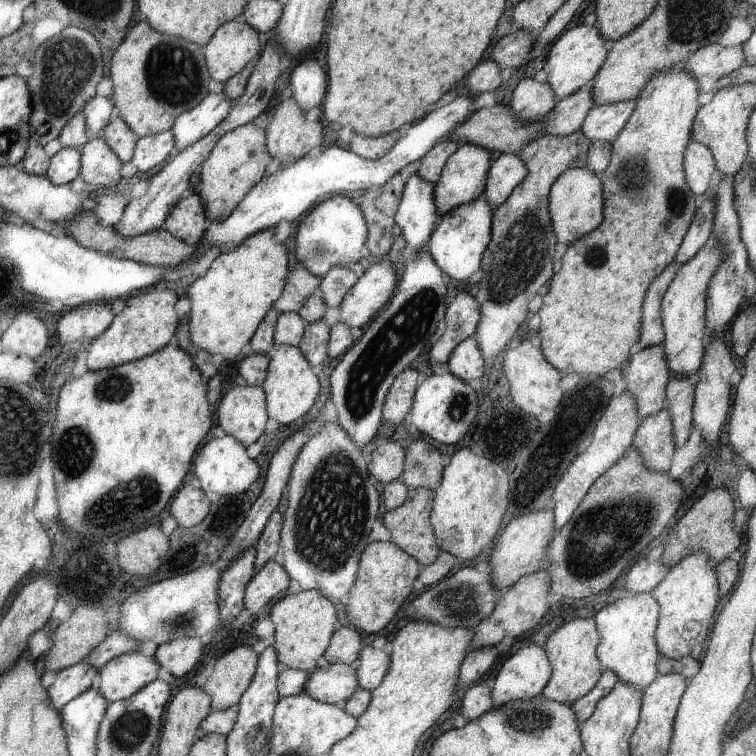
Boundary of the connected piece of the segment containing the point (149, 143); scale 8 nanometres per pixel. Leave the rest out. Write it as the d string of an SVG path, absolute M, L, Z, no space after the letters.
M171 130L139 137L131 158L132 164L136 166L138 171L148 172L170 156L170 150L174 145L174 135Z

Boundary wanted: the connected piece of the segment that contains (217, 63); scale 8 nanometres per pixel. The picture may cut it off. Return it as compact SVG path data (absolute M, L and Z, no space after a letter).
M225 22L205 45L212 78L225 83L258 56L260 34L248 22Z

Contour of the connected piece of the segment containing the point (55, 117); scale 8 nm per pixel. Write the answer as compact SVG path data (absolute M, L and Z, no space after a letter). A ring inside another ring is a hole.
M66 28L42 46L38 46L32 60L34 73L27 78L33 98L30 118L31 142L26 156L17 164L24 171L45 176L49 169L50 157L44 151L44 146L50 140L58 138L64 125L96 94L99 82L104 76L100 47L95 35L78 28Z

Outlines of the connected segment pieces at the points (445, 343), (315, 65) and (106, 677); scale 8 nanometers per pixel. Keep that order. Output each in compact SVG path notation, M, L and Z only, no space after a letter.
M468 292L458 295L447 308L447 321L441 334L429 348L429 363L447 362L448 357L463 341L479 328L481 304Z
M312 57L296 63L290 74L292 97L308 112L314 106L321 105L324 100L327 87L326 72L320 62Z
M132 651L107 662L99 671L99 693L108 702L123 701L134 696L158 679L156 659L144 656L141 651Z

